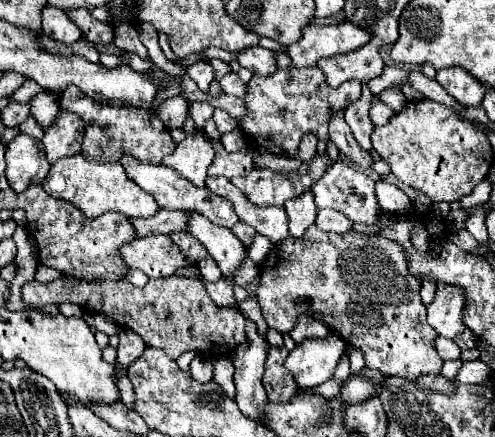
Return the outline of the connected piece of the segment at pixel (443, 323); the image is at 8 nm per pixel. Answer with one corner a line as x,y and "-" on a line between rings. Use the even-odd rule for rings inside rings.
438,284
432,304
428,304
428,324
446,338
456,338
466,330
464,322
466,296
460,286

